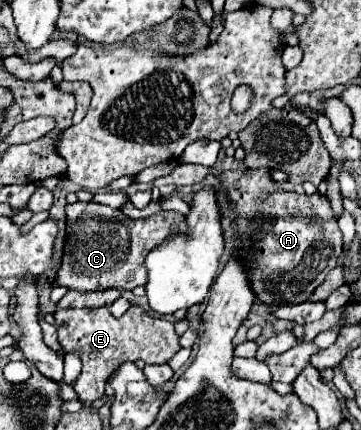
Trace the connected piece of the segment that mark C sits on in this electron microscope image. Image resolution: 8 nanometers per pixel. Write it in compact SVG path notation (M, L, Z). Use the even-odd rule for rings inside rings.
M74 203L66 205L66 237L62 265L54 275L54 287L68 287L74 291L102 291L102 289L134 289L146 283L146 253L162 245L166 237L186 229L184 215L176 211L158 213L150 219L132 221L122 211L108 209L100 203ZM72 233L72 245L70 245Z

